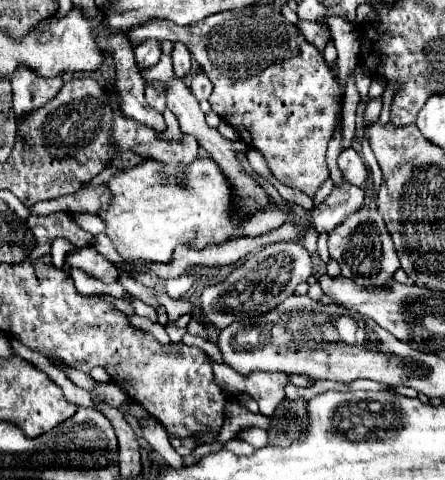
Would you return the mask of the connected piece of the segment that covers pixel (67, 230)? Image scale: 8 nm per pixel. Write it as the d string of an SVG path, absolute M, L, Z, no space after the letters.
M56 212L50 216L30 216L28 228L36 236L36 246L30 258L42 258L50 254L50 244L58 236L70 240L74 246L88 246L92 240L92 234L84 232L66 212Z

